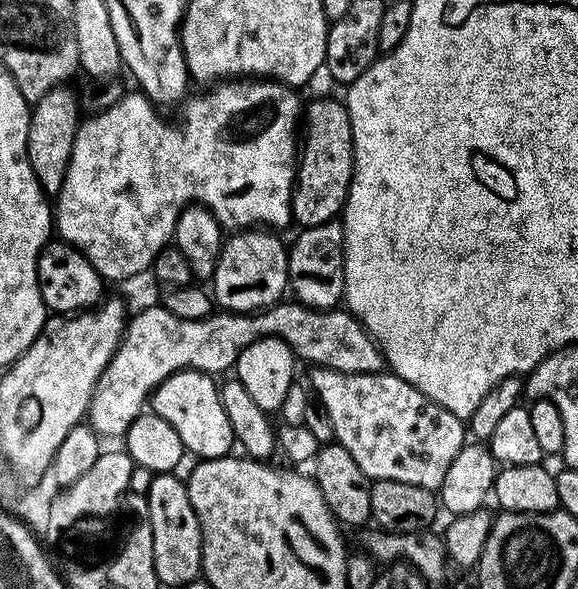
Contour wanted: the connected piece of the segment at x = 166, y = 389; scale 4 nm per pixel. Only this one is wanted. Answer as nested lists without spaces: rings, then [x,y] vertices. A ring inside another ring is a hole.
[[[186,368],[184,372],[176,372],[166,378],[159,385],[151,397],[151,410],[159,418],[163,418],[163,422],[171,422],[171,426],[175,430],[175,434],[179,434],[179,438],[183,442],[186,453],[197,455],[201,460],[218,460],[220,456],[230,455],[234,451],[235,441],[233,439],[233,431],[231,430],[231,418],[227,416],[227,410],[223,408],[221,401],[221,389],[218,381],[208,372],[196,372],[190,368]]]

